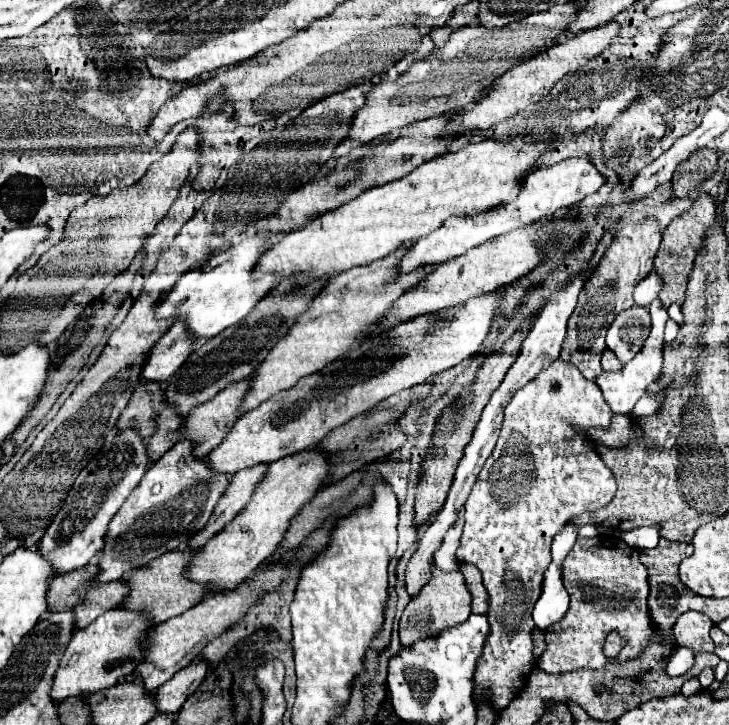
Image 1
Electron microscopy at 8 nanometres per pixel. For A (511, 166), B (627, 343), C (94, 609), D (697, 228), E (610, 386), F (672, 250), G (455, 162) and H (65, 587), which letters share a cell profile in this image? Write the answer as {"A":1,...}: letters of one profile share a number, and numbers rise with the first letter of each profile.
{"A":1,"B":2,"C":3,"D":4,"E":5,"F":4,"G":1,"H":3}

